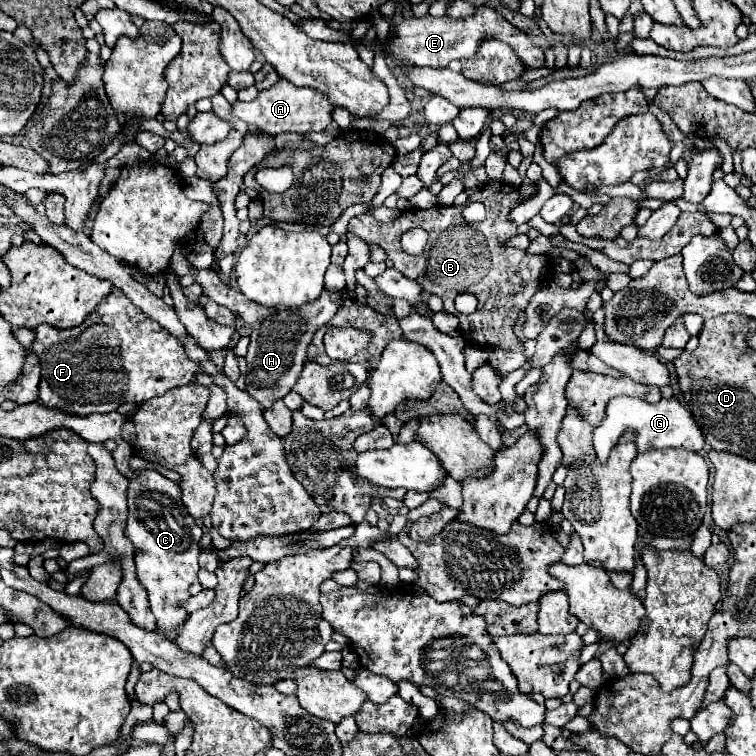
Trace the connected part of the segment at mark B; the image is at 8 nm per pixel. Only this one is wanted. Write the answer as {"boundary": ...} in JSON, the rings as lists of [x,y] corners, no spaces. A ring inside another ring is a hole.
{"boundary":[[[488,181],[474,195],[468,197],[468,203],[472,203],[472,201],[482,201],[486,205],[488,217],[482,223],[466,223],[464,217],[462,217],[462,209],[464,209],[462,205],[450,205],[450,207],[436,205],[432,209],[424,209],[424,211],[422,209],[408,209],[408,211],[400,213],[400,217],[396,217],[388,223],[382,223],[382,221],[374,219],[370,213],[364,213],[364,215],[358,215],[358,217],[350,219],[348,231],[358,235],[360,239],[364,239],[368,245],[380,245],[388,253],[396,271],[400,271],[408,279],[418,281],[420,287],[426,293],[438,295],[444,301],[444,311],[454,313],[460,319],[462,337],[468,343],[500,347],[500,349],[506,349],[506,351],[524,351],[522,343],[514,335],[514,323],[516,323],[518,313],[524,311],[526,305],[530,303],[530,297],[544,285],[542,271],[544,271],[544,267],[548,267],[548,259],[546,259],[546,255],[526,255],[524,251],[506,247],[506,241],[516,235],[516,225],[510,221],[508,215],[510,215],[510,209],[514,209],[518,203],[522,203],[518,187],[512,187],[512,185],[502,183],[502,181]],[[410,227],[422,227],[428,233],[428,245],[426,245],[422,255],[408,255],[400,247],[400,237]],[[460,293],[476,295],[478,307],[472,315],[462,315],[462,313],[456,311],[454,299]]]}

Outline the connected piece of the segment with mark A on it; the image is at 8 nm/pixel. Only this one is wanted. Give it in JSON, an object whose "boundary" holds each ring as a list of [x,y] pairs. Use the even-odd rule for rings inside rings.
{"boundary":[[[280,79],[274,87],[260,91],[254,101],[250,103],[236,101],[236,105],[232,107],[232,113],[236,117],[240,117],[242,121],[246,121],[256,129],[264,129],[270,135],[324,131],[332,121],[332,111],[334,111],[334,105],[328,101],[324,93],[310,87],[296,87],[284,79]]]}

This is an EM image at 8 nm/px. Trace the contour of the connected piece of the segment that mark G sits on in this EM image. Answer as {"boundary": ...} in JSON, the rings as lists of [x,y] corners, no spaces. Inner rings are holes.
{"boundary":[[[620,395],[620,397],[614,397],[608,403],[606,419],[602,421],[602,425],[598,425],[594,429],[594,451],[596,451],[596,457],[602,463],[608,459],[610,449],[616,445],[616,441],[620,439],[620,435],[626,429],[636,431],[636,447],[638,447],[638,451],[664,449],[664,447],[684,447],[688,451],[698,453],[698,451],[704,449],[702,429],[700,429],[698,421],[694,419],[694,415],[680,401],[676,401],[676,399],[660,399],[658,403],[648,403],[648,401],[642,401],[638,397]]]}

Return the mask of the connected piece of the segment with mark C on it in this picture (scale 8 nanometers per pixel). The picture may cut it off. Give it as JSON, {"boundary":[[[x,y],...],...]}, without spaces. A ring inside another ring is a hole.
{"boundary":[[[140,471],[138,475],[140,477],[130,481],[128,489],[130,517],[126,523],[126,537],[134,543],[136,577],[148,593],[150,609],[156,615],[156,625],[158,629],[170,633],[188,617],[188,611],[180,605],[190,597],[188,587],[198,581],[198,541],[202,537],[202,529],[184,507],[180,485],[172,483],[158,471]]]}

